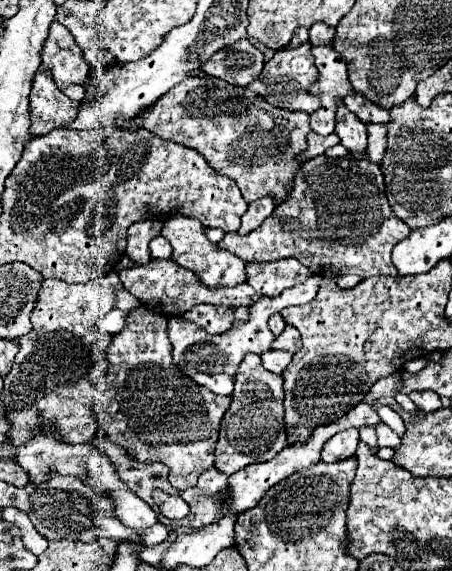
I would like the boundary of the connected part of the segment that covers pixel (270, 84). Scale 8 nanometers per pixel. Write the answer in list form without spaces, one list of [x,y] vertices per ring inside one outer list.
[[[305,42],[297,48],[281,48],[275,52],[271,60],[265,62],[265,68],[261,76],[249,84],[249,90],[263,96],[269,104],[285,110],[303,110],[307,114],[313,114],[319,110],[319,98],[311,94],[311,86],[317,82],[317,66],[313,62],[311,44]]]

